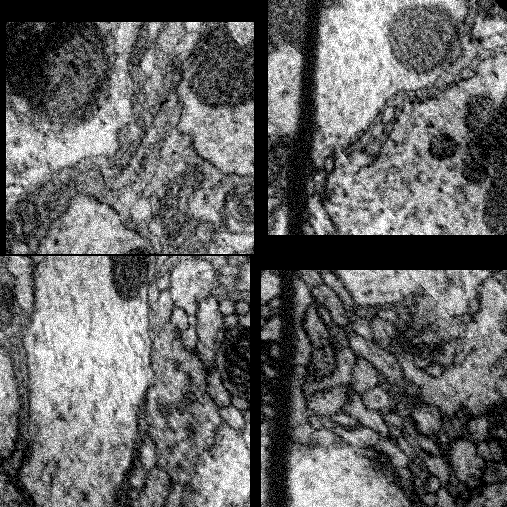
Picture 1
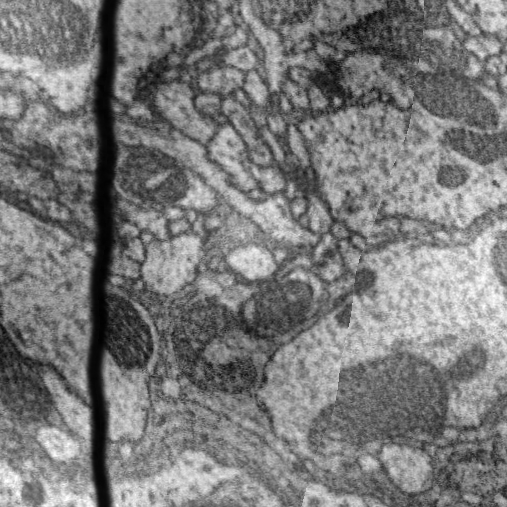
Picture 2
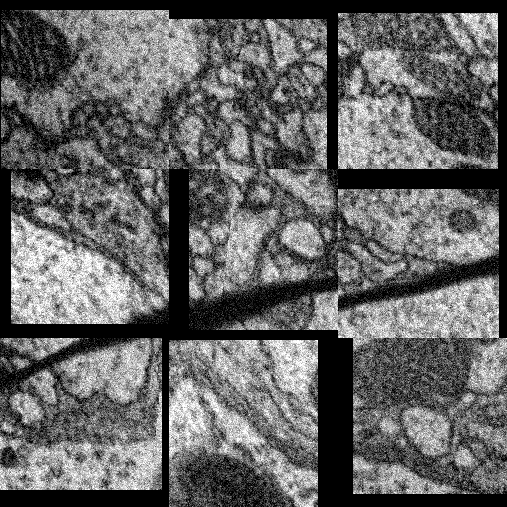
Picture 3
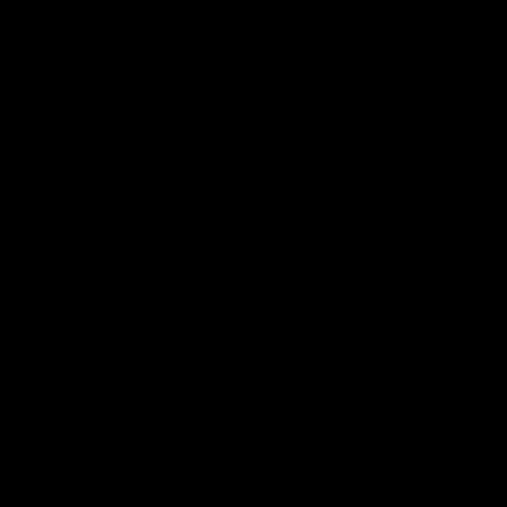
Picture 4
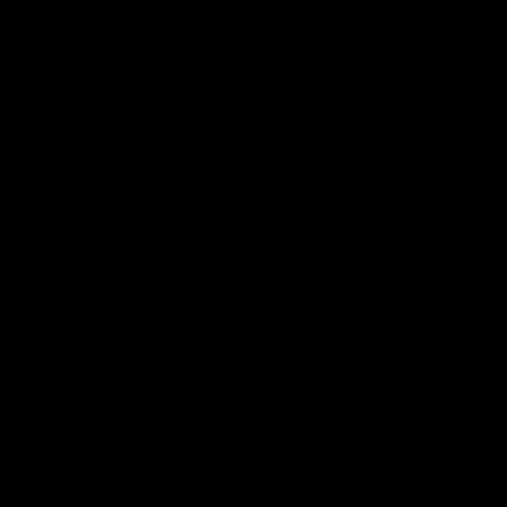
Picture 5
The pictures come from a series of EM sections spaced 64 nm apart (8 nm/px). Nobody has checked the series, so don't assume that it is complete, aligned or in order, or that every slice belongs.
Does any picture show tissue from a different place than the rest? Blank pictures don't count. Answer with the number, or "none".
none

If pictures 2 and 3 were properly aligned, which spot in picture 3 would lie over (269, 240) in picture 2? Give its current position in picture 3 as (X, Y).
(316, 218)

